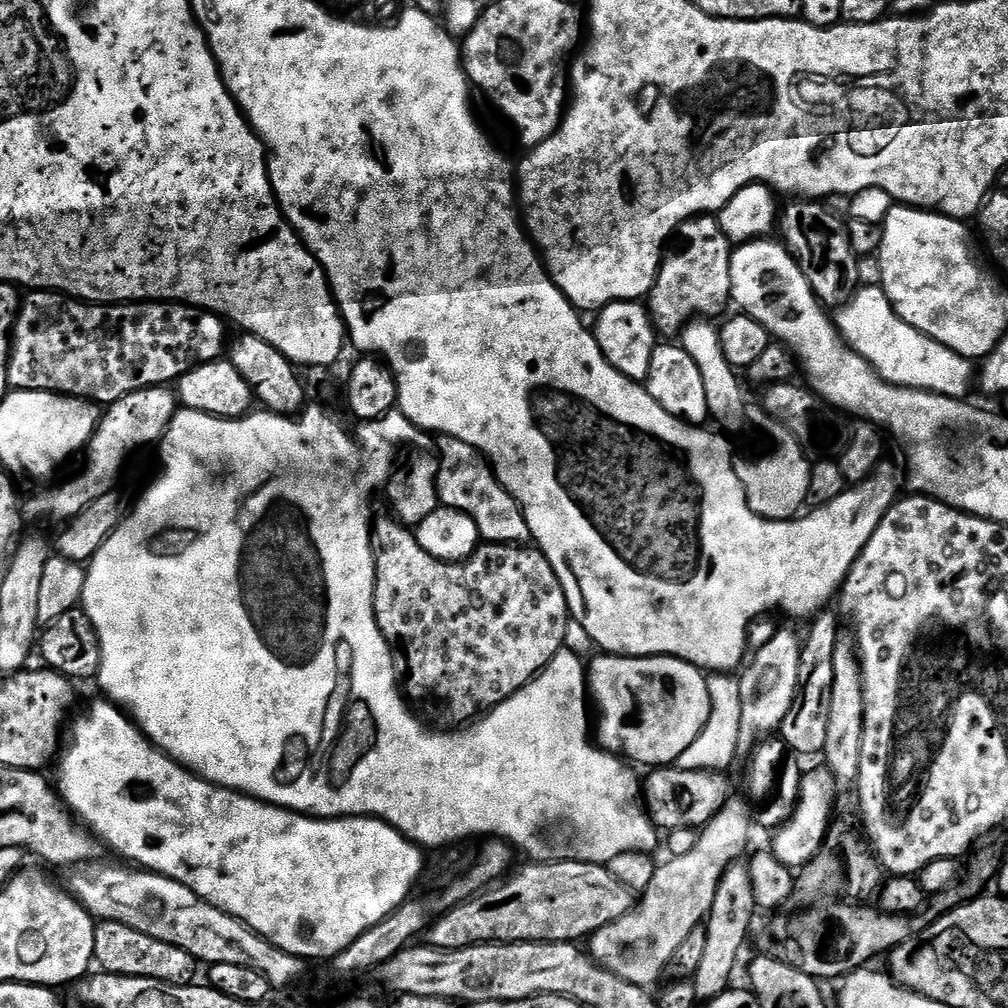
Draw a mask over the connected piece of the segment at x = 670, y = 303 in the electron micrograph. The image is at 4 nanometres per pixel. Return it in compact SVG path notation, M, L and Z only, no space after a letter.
M712 214L691 216L680 225L678 236L684 239L684 249L661 263L656 285L646 297L652 323L664 338L679 337L681 330L697 318L723 317L724 307L729 307L732 298L730 262L734 248L728 235L720 229L719 219Z

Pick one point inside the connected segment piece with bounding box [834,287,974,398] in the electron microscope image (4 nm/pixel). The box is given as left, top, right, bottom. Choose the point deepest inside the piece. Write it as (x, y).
(903, 356)

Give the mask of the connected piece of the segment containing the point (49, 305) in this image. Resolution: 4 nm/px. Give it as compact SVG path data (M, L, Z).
M32 290L23 297L20 312L16 315L16 327L12 330L12 350L8 354L8 387L9 389L17 392L58 392L61 396L76 396L80 400L91 400L93 404L97 406L109 406L121 399L124 395L134 394L135 391L142 391L145 388L159 388L162 381L160 380L164 376L164 372L169 372L172 378L179 377L185 372L194 370L198 366L202 366L206 362L214 362L221 359L225 355L226 345L229 343L230 335L226 329L225 321L221 317L217 316L214 312L205 312L203 308L192 308L188 304L177 304L175 302L133 302L131 304L90 304L83 300L77 300L70 296L65 296L59 292L50 292L47 290Z

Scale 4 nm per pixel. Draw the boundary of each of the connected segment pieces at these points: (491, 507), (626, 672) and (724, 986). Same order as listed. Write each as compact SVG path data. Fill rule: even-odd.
M440 436L436 448L440 451L440 464L436 469L436 493L440 504L453 508L470 518L478 526L481 541L490 544L527 545L532 540L520 504L500 485L484 453L453 436Z
M596 654L592 664L587 665L588 686L590 689L591 699L594 701L594 708L600 711L600 736L598 732L598 740L607 751L631 762L633 765L648 764L647 766L672 766L682 754L686 754L686 750L690 750L690 746L694 746L694 740L702 734L702 730L708 722L710 722L710 712L712 710L712 702L710 700L710 690L708 689L708 676L696 665L680 660L676 656L614 656L611 654Z
M744 862L734 863L729 866L722 876L722 882L718 884L718 894L714 894L714 906L706 921L706 950L695 976L691 977L697 1001L707 1002L729 991L731 984L728 983L736 972L740 951L748 940L748 931L751 930L752 919L756 915L758 909L754 902L754 885L750 880L748 865Z

